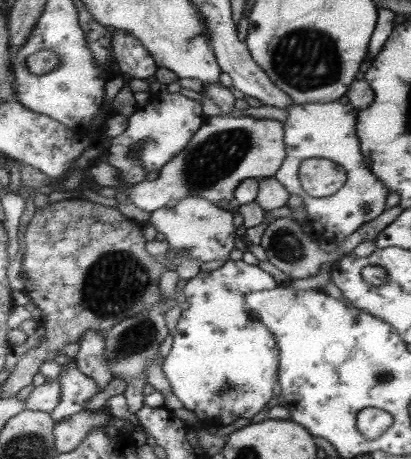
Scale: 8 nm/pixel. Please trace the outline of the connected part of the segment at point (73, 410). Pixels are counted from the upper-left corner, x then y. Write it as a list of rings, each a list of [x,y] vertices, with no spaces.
[[[76,359],[64,365],[64,373],[60,375],[62,382],[62,401],[53,412],[53,417],[59,423],[86,410],[88,403],[100,393],[98,380],[86,375]]]

